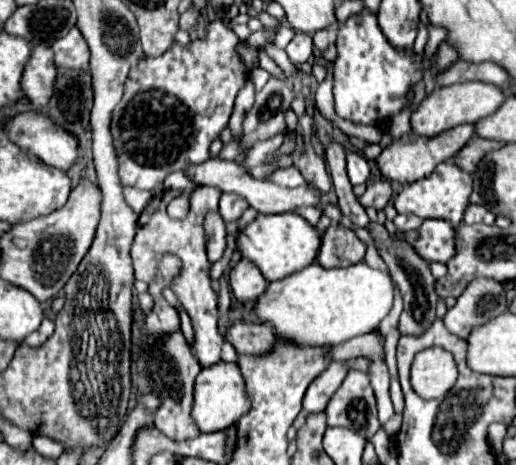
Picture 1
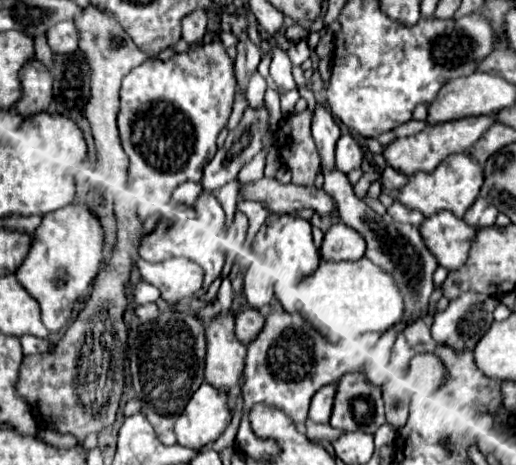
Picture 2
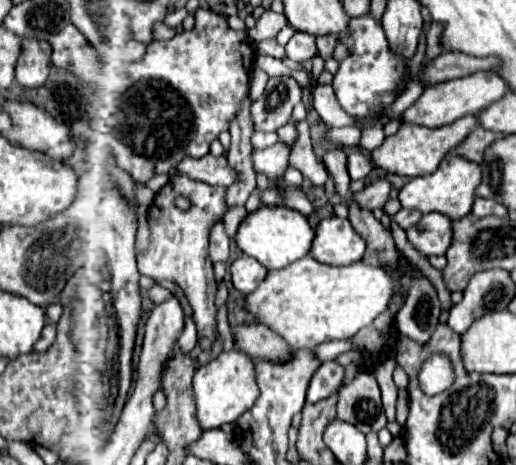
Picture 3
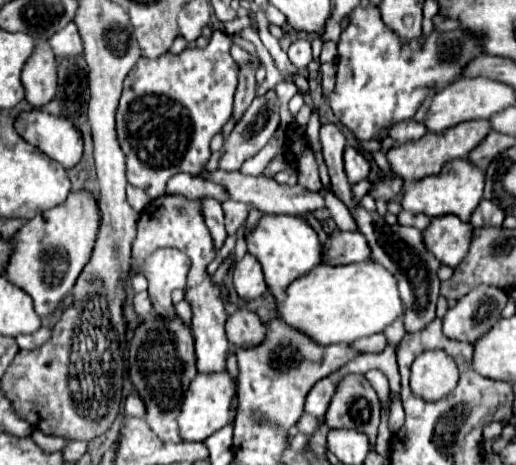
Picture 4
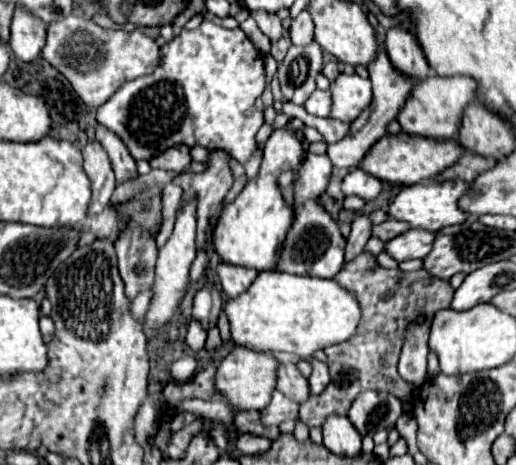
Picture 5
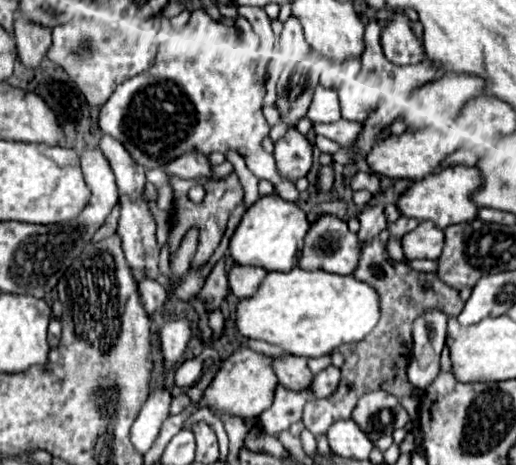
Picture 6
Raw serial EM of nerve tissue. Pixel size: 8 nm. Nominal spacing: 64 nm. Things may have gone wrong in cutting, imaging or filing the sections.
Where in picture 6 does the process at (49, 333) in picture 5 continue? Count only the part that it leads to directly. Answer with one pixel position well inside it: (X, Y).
(54, 329)

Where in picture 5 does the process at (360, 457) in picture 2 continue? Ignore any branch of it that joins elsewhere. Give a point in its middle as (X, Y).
(339, 436)

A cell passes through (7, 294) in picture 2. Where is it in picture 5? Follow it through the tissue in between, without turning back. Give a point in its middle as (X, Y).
(6, 341)

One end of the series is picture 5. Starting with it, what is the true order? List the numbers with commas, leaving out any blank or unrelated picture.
5, 6, 3, 1, 4, 2

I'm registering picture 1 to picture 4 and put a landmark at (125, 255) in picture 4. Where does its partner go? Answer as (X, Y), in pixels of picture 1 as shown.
(122, 257)

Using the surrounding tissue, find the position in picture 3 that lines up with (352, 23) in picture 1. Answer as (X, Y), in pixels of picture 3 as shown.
(355, 22)

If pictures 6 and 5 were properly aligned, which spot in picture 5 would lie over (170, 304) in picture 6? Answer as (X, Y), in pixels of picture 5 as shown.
(167, 304)

